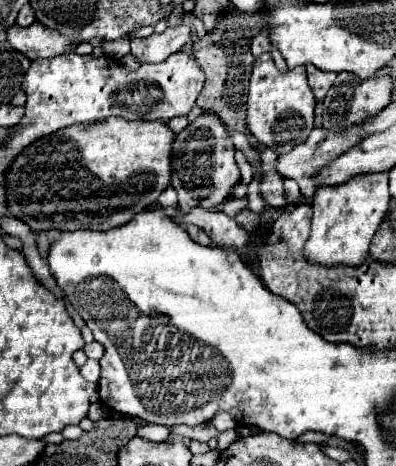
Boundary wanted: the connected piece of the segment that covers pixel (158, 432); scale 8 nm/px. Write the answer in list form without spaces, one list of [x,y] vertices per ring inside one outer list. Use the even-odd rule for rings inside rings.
[[[140,425],[138,435],[146,437],[150,441],[168,441],[170,439],[170,429],[162,427],[162,425]]]

